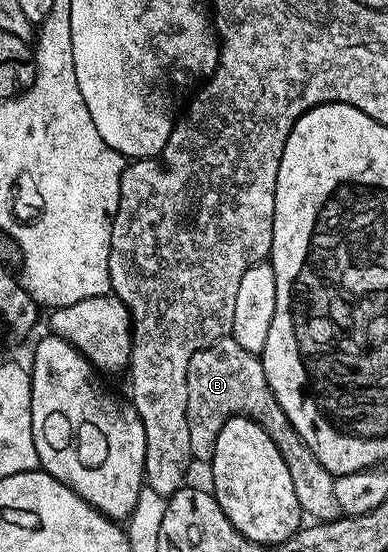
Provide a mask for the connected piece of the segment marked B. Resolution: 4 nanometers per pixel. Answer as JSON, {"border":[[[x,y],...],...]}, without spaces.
{"border":[[[226,337],[210,347],[199,349],[199,353],[191,357],[191,365],[187,369],[187,430],[191,436],[194,460],[212,460],[219,429],[223,429],[223,425],[236,415],[254,419],[268,433],[271,441],[275,441],[279,453],[283,453],[283,461],[287,461],[287,473],[291,473],[295,497],[299,497],[299,505],[306,516],[313,515],[309,517],[328,521],[342,514],[339,501],[335,501],[335,477],[319,465],[303,437],[295,433],[295,425],[287,421],[287,413],[283,413],[279,401],[275,401],[275,393],[271,393],[267,385],[260,358],[243,349],[243,345],[233,338]]]}

